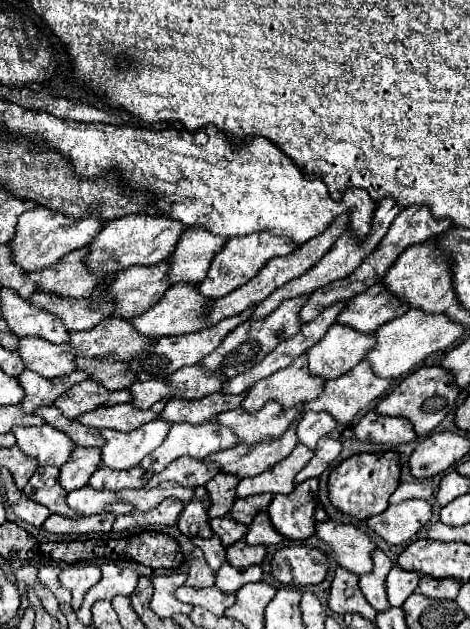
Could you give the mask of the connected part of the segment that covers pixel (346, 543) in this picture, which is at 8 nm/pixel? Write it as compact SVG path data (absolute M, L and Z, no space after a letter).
M330 519L316 525L316 535L332 549L332 557L342 569L356 575L368 573L372 569L370 553L376 545L364 531L356 529L354 525Z

